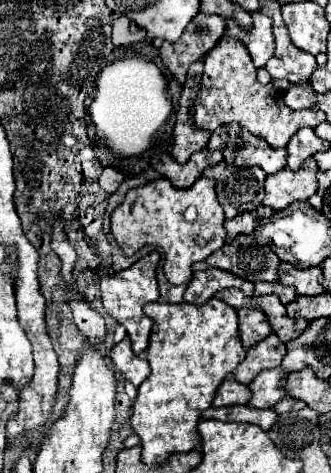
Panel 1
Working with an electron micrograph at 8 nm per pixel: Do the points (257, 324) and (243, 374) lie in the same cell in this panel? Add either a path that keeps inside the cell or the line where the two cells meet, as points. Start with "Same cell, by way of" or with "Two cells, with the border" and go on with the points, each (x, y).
Two cells, with the border (247, 350), (256, 346), (256, 343), (263, 341), (273, 332)

